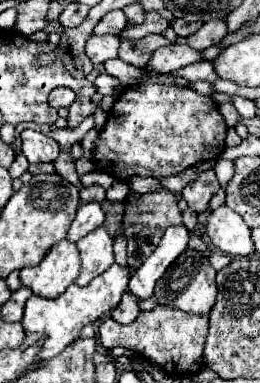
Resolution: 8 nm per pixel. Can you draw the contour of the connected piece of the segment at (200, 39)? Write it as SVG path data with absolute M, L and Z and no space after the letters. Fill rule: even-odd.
M211 20L205 22L193 36L187 38L187 44L191 44L197 50L205 50L209 46L219 44L227 36L227 26L223 20Z

